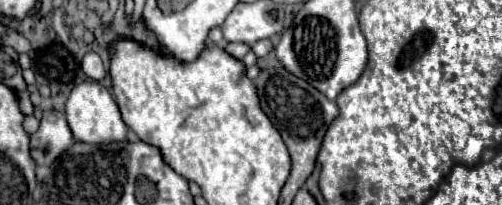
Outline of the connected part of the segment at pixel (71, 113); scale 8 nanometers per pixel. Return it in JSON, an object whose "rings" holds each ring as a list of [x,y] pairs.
{"rings":[[[84,82],[70,92],[70,98],[66,102],[66,118],[68,118],[70,130],[72,130],[76,142],[110,144],[110,142],[126,140],[128,128],[122,122],[120,110],[118,110],[116,102],[112,100],[112,94],[96,82]]]}

